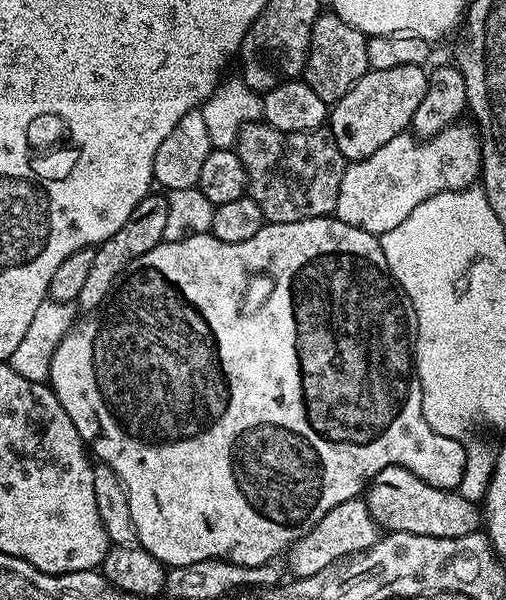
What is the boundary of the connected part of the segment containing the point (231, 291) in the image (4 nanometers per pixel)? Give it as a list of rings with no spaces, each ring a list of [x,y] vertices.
[[[330,216],[330,217],[327,217],[327,218],[308,218],[308,219],[307,219],[307,220],[299,220],[299,221],[298,221],[298,222],[271,222],[271,223],[268,223],[268,224],[266,224],[266,225],[263,225],[263,226],[261,226],[261,227],[260,227],[260,228],[259,228],[259,232],[255,232],[255,236],[251,236],[251,240],[243,240],[243,241],[242,241],[242,242],[240,242],[240,243],[239,243],[239,244],[227,244],[227,243],[226,243],[226,242],[220,242],[220,240],[219,240],[219,239],[217,239],[217,238],[214,238],[214,237],[213,237],[213,235],[212,235],[212,233],[209,233],[209,232],[208,232],[208,233],[206,233],[206,234],[193,234],[193,235],[191,235],[191,236],[190,236],[190,237],[189,237],[189,238],[185,238],[185,239],[181,239],[181,240],[179,240],[179,241],[178,241],[178,242],[162,242],[162,243],[161,243],[161,245],[160,245],[160,246],[156,246],[156,247],[155,247],[155,248],[153,248],[153,249],[152,249],[152,251],[151,251],[151,252],[147,252],[147,253],[146,253],[146,254],[140,254],[140,255],[139,255],[139,256],[138,256],[138,258],[133,258],[133,259],[132,259],[132,260],[130,260],[130,261],[129,261],[129,263],[128,263],[128,264],[127,264],[127,268],[126,268],[126,269],[125,269],[125,270],[124,270],[124,271],[123,271],[123,272],[122,272],[122,274],[121,274],[121,275],[120,275],[120,276],[119,276],[119,277],[117,277],[117,282],[116,282],[116,283],[115,283],[115,285],[114,285],[114,286],[113,286],[113,291],[111,291],[111,293],[109,293],[109,294],[108,294],[108,295],[107,295],[107,296],[106,296],[106,298],[105,298],[105,301],[104,301],[104,302],[102,302],[102,303],[101,303],[101,305],[100,305],[100,307],[99,307],[99,313],[98,313],[98,314],[97,314],[97,315],[96,315],[96,317],[97,317],[97,316],[98,316],[98,318],[97,318],[97,327],[95,327],[95,328],[94,328],[94,330],[93,330],[93,343],[91,343],[91,344],[90,344],[90,346],[85,346],[85,334],[84,334],[84,332],[83,332],[83,331],[81,331],[81,330],[80,330],[80,328],[79,328],[79,326],[80,326],[80,325],[77,325],[77,324],[74,324],[74,325],[72,325],[72,326],[71,326],[71,327],[70,327],[70,329],[69,329],[69,330],[68,330],[68,331],[67,331],[67,332],[66,332],[66,334],[65,334],[65,335],[64,335],[64,336],[63,336],[63,338],[62,338],[62,340],[61,340],[61,343],[60,343],[60,344],[59,344],[59,345],[58,345],[58,347],[57,347],[57,348],[55,348],[55,349],[54,349],[54,354],[53,354],[53,362],[52,362],[52,363],[51,363],[51,364],[50,364],[50,374],[49,374],[49,378],[48,378],[48,381],[47,381],[47,382],[48,382],[48,385],[50,385],[50,386],[52,386],[52,388],[53,388],[53,391],[54,391],[54,392],[55,392],[55,396],[56,396],[56,397],[57,397],[57,399],[58,399],[58,400],[59,400],[59,404],[63,404],[63,412],[67,412],[67,416],[71,416],[71,424],[75,424],[75,428],[76,428],[76,429],[77,429],[77,431],[78,431],[78,432],[79,432],[79,436],[80,436],[80,437],[81,437],[81,438],[82,438],[82,439],[83,439],[83,440],[84,440],[84,441],[85,441],[85,445],[86,445],[86,447],[88,447],[88,449],[89,449],[89,450],[90,450],[90,451],[91,451],[91,454],[92,454],[92,457],[93,457],[93,458],[94,458],[94,459],[96,459],[96,461],[97,461],[97,462],[98,462],[98,463],[101,463],[101,464],[104,464],[104,465],[106,465],[106,466],[109,466],[109,467],[110,467],[110,468],[112,468],[112,470],[114,470],[114,471],[115,471],[115,472],[116,472],[116,474],[117,474],[117,475],[118,475],[118,476],[119,476],[119,480],[120,480],[120,481],[121,481],[121,483],[123,483],[123,485],[125,485],[125,487],[126,487],[126,488],[127,488],[127,496],[128,496],[128,497],[129,497],[129,503],[130,503],[130,504],[131,504],[131,520],[135,520],[135,532],[136,532],[136,533],[137,533],[137,542],[138,542],[138,543],[139,543],[139,544],[140,544],[140,545],[141,545],[141,546],[142,546],[142,547],[143,547],[143,548],[144,548],[144,550],[146,550],[146,551],[147,551],[147,552],[151,552],[151,556],[155,556],[155,560],[159,560],[159,561],[160,561],[160,562],[161,562],[161,563],[163,563],[163,564],[164,564],[164,565],[165,565],[165,566],[166,566],[166,568],[172,568],[172,567],[174,567],[174,566],[186,566],[186,565],[187,565],[187,564],[199,564],[199,560],[211,560],[211,559],[212,559],[212,558],[217,558],[217,559],[219,559],[219,560],[220,560],[220,562],[234,562],[234,563],[235,563],[235,564],[239,564],[239,565],[240,565],[240,566],[267,566],[267,565],[269,565],[269,563],[270,563],[270,562],[272,562],[272,561],[274,561],[274,559],[276,559],[276,558],[277,558],[277,557],[278,557],[278,556],[281,556],[281,555],[284,555],[284,554],[285,554],[285,553],[286,553],[286,551],[288,551],[288,549],[289,549],[289,547],[291,547],[291,546],[294,546],[294,544],[295,544],[295,543],[296,543],[296,542],[297,542],[297,541],[299,541],[299,540],[300,540],[300,539],[301,539],[301,538],[302,538],[302,537],[303,537],[303,536],[307,536],[307,532],[311,532],[311,528],[315,528],[315,527],[316,527],[316,526],[317,526],[317,525],[318,525],[318,524],[319,524],[319,520],[323,520],[323,516],[327,516],[327,512],[331,512],[331,508],[335,508],[335,504],[343,504],[343,500],[351,500],[351,499],[352,499],[352,498],[355,498],[355,497],[358,497],[358,495],[360,495],[360,494],[361,494],[361,493],[362,493],[362,491],[364,491],[364,490],[365,490],[365,489],[366,489],[366,486],[367,486],[367,483],[368,483],[368,482],[369,482],[369,481],[370,481],[370,480],[371,480],[371,479],[372,479],[372,478],[373,478],[373,477],[374,477],[374,476],[375,476],[375,475],[376,475],[376,474],[378,474],[378,473],[379,473],[379,472],[383,472],[383,468],[387,468],[387,467],[388,467],[388,466],[402,466],[402,467],[403,467],[403,468],[407,468],[407,469],[408,469],[408,470],[410,470],[410,471],[411,471],[411,472],[415,472],[415,476],[419,476],[419,480],[423,480],[423,481],[424,481],[424,482],[426,482],[426,483],[427,483],[427,484],[431,484],[431,485],[432,485],[432,486],[434,486],[434,487],[435,487],[435,488],[439,488],[439,489],[440,489],[440,490],[457,490],[457,489],[458,489],[458,487],[460,487],[460,484],[461,484],[461,481],[462,481],[462,480],[463,480],[463,472],[464,472],[464,471],[465,471],[465,469],[466,469],[466,468],[467,468],[467,460],[468,460],[468,459],[469,459],[469,452],[468,452],[468,449],[467,449],[467,446],[466,446],[466,443],[465,443],[465,442],[464,442],[464,441],[461,441],[461,440],[458,440],[458,439],[456,439],[456,438],[448,438],[448,437],[447,437],[447,436],[443,436],[443,435],[442,435],[442,434],[440,434],[440,433],[439,433],[439,432],[435,432],[435,431],[434,431],[434,430],[433,430],[433,429],[432,429],[432,428],[431,428],[431,427],[429,427],[429,425],[428,425],[428,424],[427,424],[427,420],[426,420],[426,419],[425,419],[425,417],[424,417],[424,416],[423,416],[423,400],[422,400],[422,399],[421,399],[421,385],[420,385],[420,384],[419,384],[419,380],[418,380],[418,379],[417,379],[417,368],[416,368],[416,366],[414,366],[414,365],[413,365],[413,340],[414,340],[414,337],[415,337],[415,319],[414,319],[414,316],[413,316],[413,305],[412,305],[412,304],[411,304],[411,300],[410,300],[410,299],[409,299],[409,297],[407,297],[407,295],[406,295],[406,294],[405,294],[405,293],[403,293],[403,291],[401,291],[401,285],[399,285],[399,284],[398,284],[398,283],[397,283],[397,282],[396,282],[396,281],[395,281],[395,280],[394,280],[394,278],[393,278],[393,274],[392,274],[392,273],[391,273],[391,271],[390,271],[390,270],[389,270],[389,265],[388,265],[388,264],[387,264],[387,256],[383,256],[383,248],[382,248],[382,247],[381,247],[381,239],[380,239],[380,237],[378,237],[378,235],[376,235],[376,234],[372,234],[372,233],[371,233],[371,232],[363,232],[363,228],[351,228],[351,224],[343,224],[343,223],[342,223],[342,222],[341,222],[341,221],[340,221],[340,220],[338,220],[338,218],[336,218],[336,216]]]

